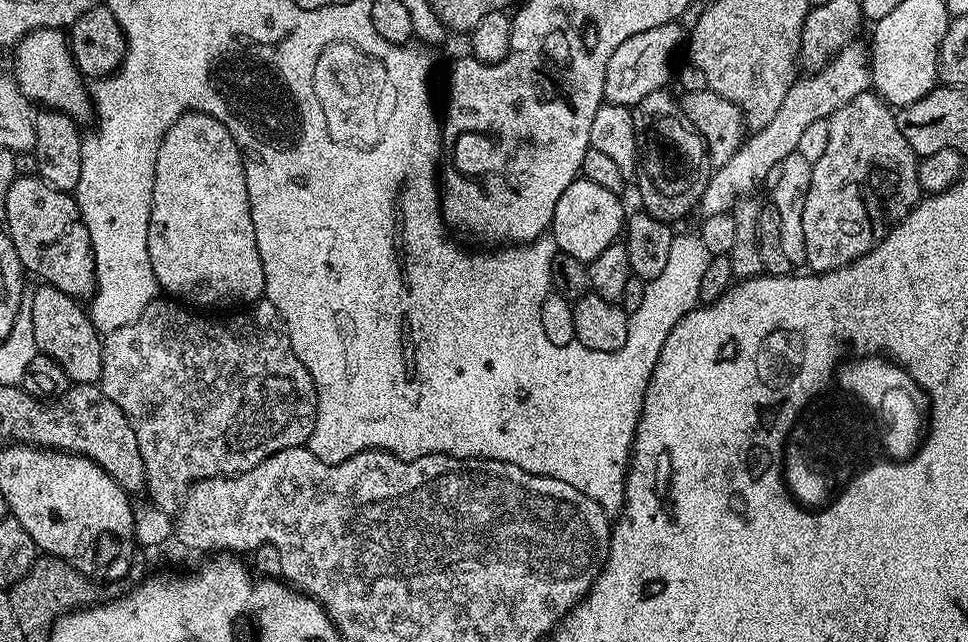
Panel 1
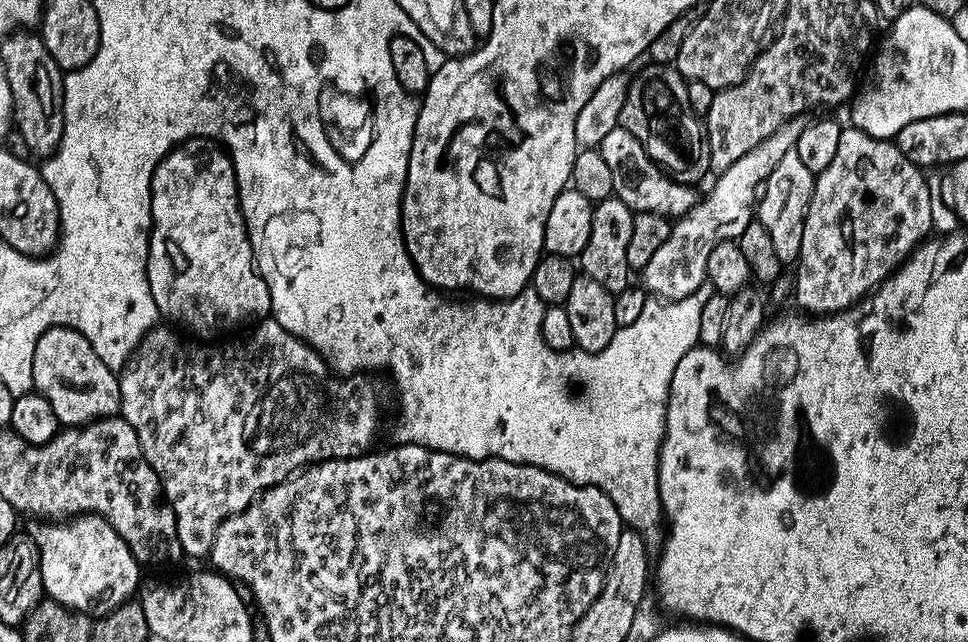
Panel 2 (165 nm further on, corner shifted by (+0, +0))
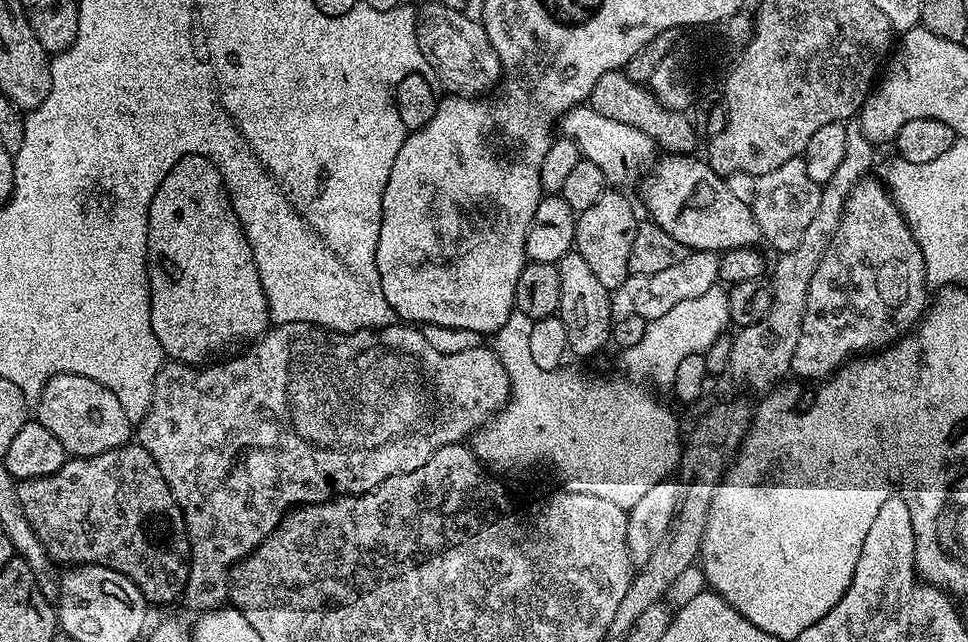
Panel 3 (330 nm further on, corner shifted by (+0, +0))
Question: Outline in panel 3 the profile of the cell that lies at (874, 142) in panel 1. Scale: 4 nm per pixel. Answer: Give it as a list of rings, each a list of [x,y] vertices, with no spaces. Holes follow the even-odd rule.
[[[865,178],[859,180],[854,186],[854,190],[850,190],[850,194],[846,198],[846,206],[842,218],[838,222],[838,228],[834,230],[830,246],[826,246],[826,254],[822,254],[822,262],[818,262],[818,270],[814,270],[814,278],[810,282],[810,290],[806,290],[806,310],[802,314],[802,334],[798,338],[798,346],[794,346],[794,358],[790,369],[791,375],[805,376],[808,380],[823,381],[832,375],[836,369],[841,368],[849,360],[859,357],[861,354],[871,353],[873,350],[883,350],[889,344],[896,343],[901,336],[911,333],[916,325],[920,323],[926,309],[930,304],[929,285],[924,278],[924,259],[922,252],[916,242],[914,242],[914,234],[908,228],[907,222],[904,220],[903,214],[898,210],[898,206],[892,201],[892,194],[884,187],[879,179]]]

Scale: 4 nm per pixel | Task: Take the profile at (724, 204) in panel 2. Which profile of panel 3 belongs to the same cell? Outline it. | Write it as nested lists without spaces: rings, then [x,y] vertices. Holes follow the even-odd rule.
[[[689,251],[682,262],[670,266],[658,274],[649,276],[630,274],[622,286],[613,289],[611,310],[615,319],[622,317],[638,317],[649,321],[662,318],[678,302],[686,302],[698,298],[698,294],[706,294],[706,290],[717,287],[720,280],[720,257],[714,252]]]

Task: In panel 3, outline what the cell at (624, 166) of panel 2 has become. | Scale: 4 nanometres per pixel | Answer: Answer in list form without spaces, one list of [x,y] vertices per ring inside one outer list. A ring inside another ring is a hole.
[[[668,154],[663,158],[655,161],[639,188],[648,211],[645,213],[662,226],[670,238],[678,238],[682,246],[693,252],[717,254],[735,248],[755,248],[761,243],[760,227],[752,213],[752,205],[741,202],[733,194],[727,179],[719,176],[707,159],[695,160],[697,157],[692,154]]]

